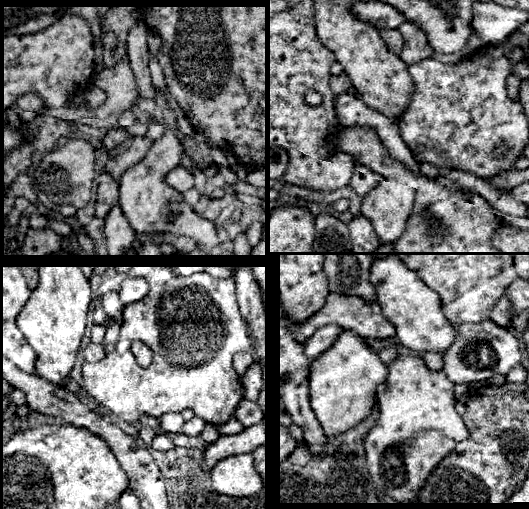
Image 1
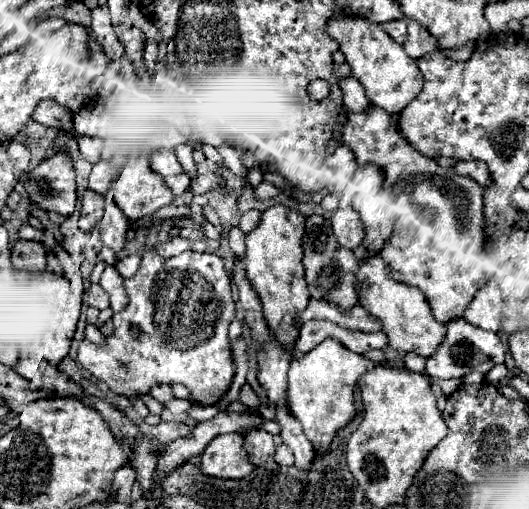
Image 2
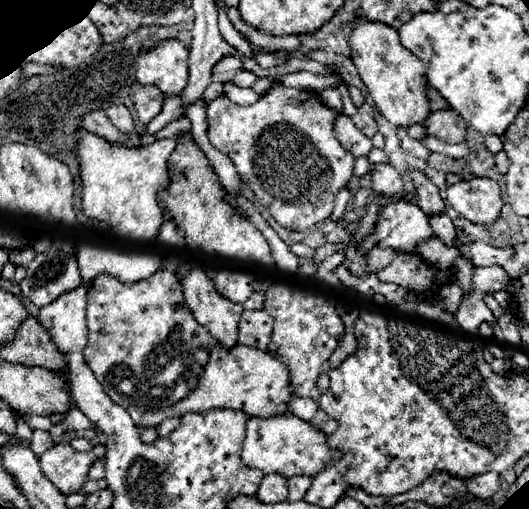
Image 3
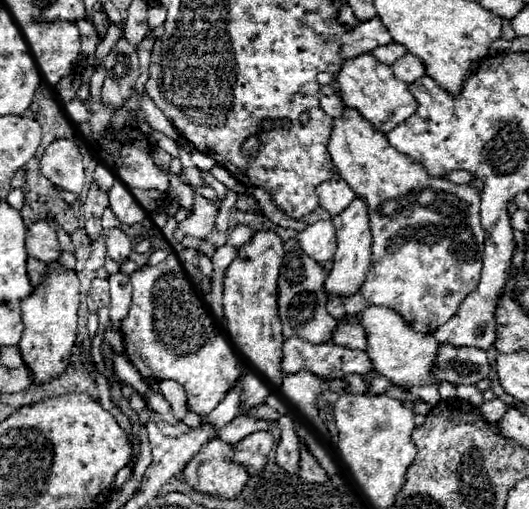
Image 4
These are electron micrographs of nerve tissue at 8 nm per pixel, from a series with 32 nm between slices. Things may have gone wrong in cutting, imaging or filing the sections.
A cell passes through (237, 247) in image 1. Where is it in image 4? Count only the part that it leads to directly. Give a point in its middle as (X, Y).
(223, 257)

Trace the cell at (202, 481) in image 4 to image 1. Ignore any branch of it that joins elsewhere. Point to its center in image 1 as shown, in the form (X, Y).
(237, 477)

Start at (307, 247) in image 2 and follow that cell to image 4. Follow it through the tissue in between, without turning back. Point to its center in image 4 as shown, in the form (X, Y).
(301, 305)

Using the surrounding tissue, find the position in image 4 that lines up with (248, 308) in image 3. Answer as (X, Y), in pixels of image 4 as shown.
(327, 213)

